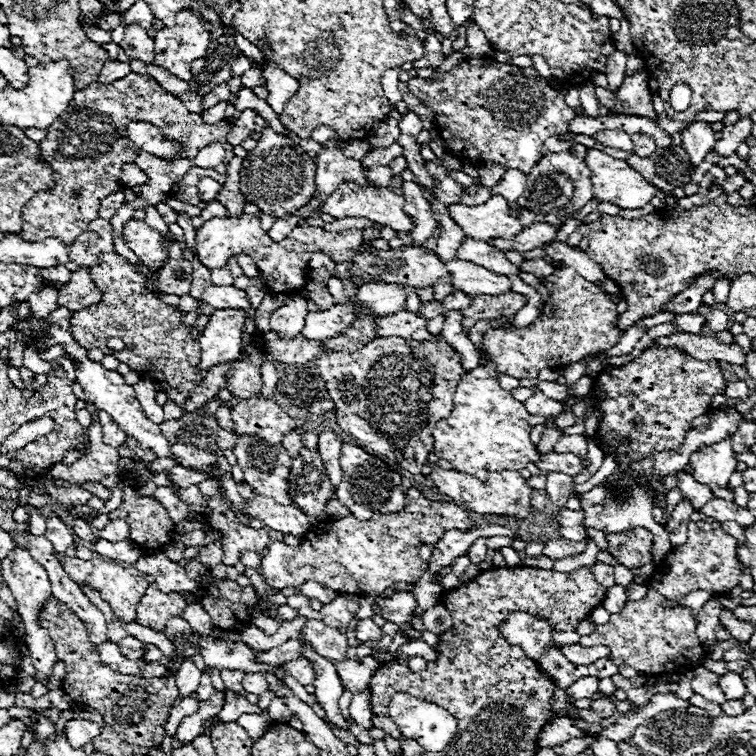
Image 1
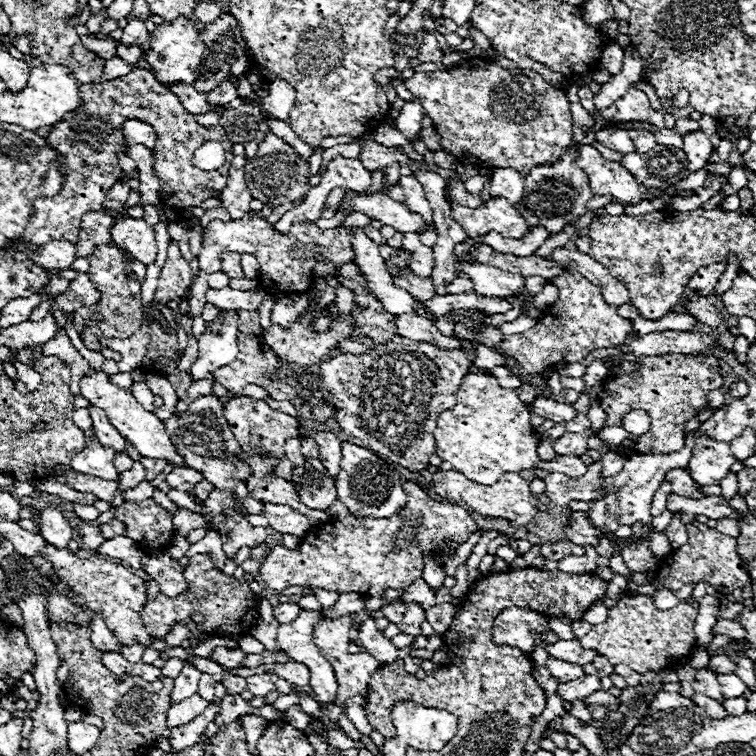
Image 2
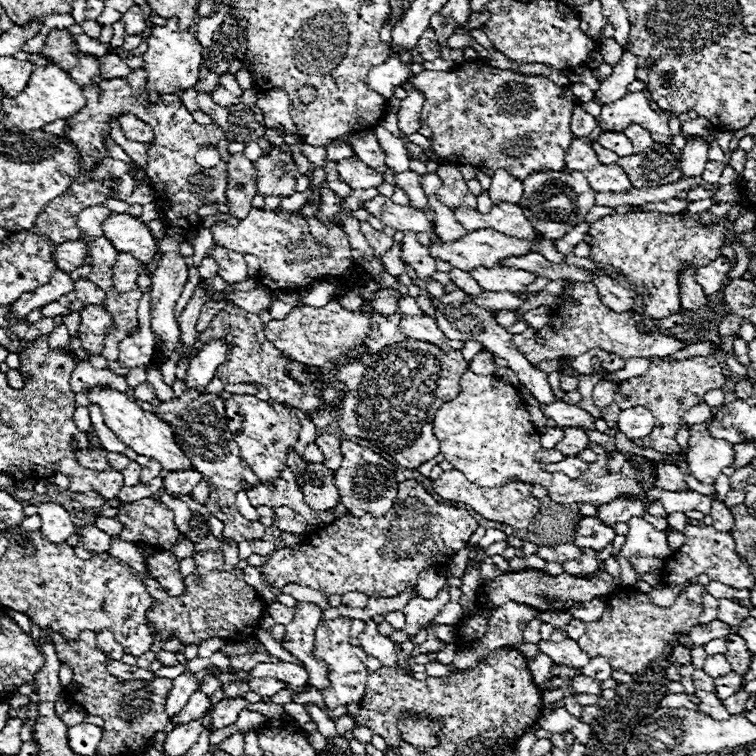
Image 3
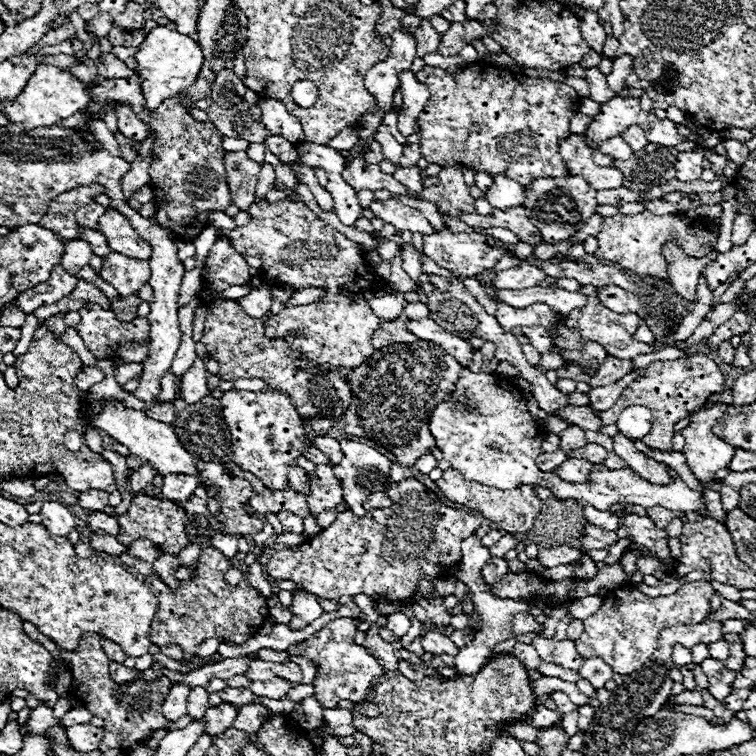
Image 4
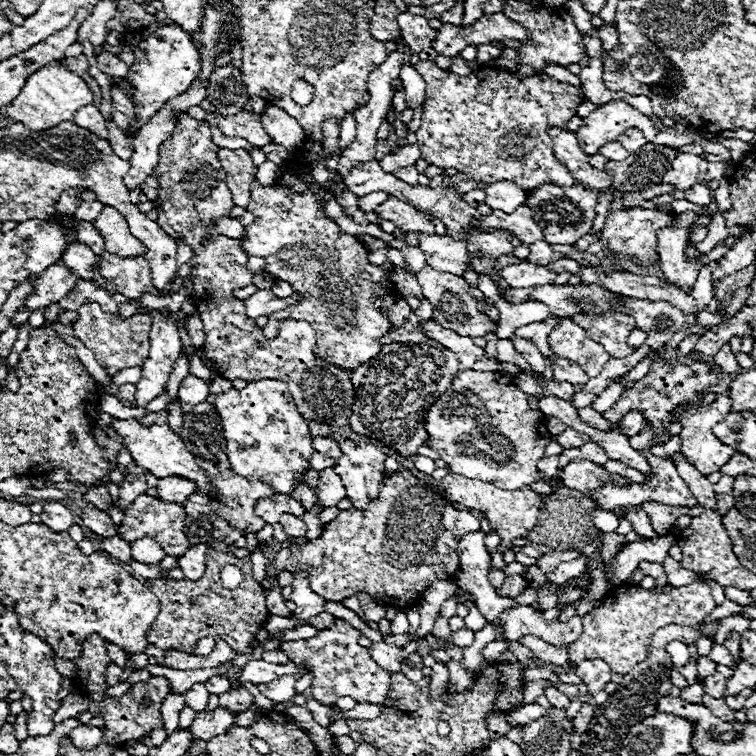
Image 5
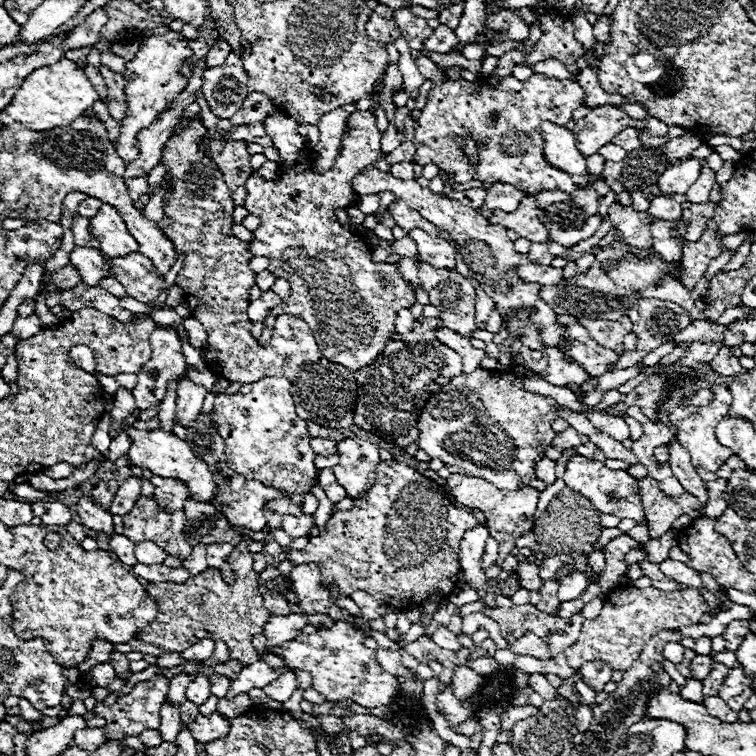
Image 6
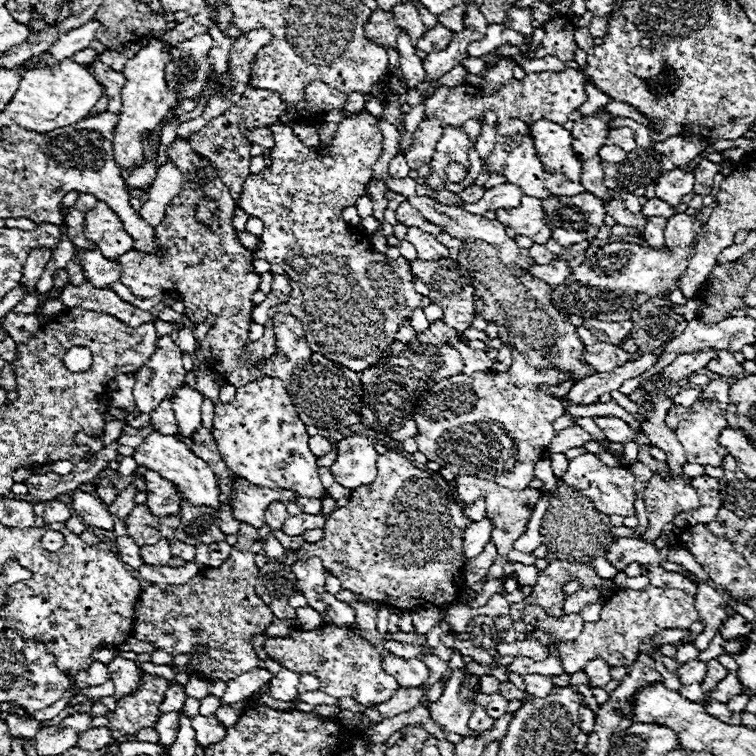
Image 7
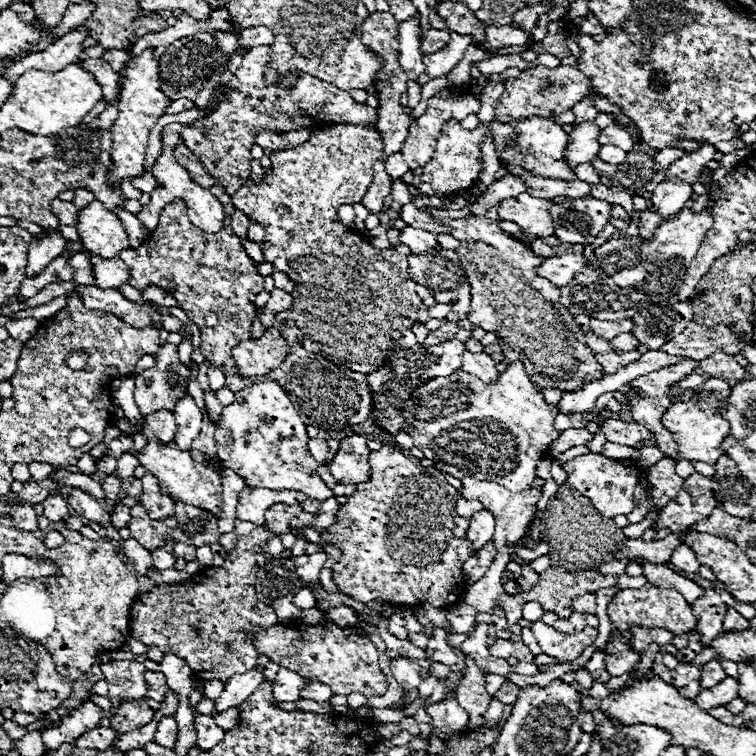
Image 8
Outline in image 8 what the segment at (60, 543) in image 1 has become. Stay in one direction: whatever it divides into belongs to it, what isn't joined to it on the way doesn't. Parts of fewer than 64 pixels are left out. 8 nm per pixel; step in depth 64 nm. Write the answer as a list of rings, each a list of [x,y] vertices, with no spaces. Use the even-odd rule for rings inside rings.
[[[52,494],[48,496],[44,502],[44,516],[50,520],[50,522],[58,522],[58,520],[64,520],[68,516],[68,502],[64,496],[60,494]]]

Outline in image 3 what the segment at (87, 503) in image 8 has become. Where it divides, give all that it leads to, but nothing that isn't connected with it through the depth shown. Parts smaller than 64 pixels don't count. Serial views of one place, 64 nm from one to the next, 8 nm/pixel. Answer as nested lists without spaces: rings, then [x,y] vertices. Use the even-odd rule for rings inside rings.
[[[96,516],[94,526],[98,526],[98,530],[102,530],[102,532],[106,532],[110,536],[118,536],[122,532],[122,528],[124,528],[116,518],[106,518],[106,516]]]

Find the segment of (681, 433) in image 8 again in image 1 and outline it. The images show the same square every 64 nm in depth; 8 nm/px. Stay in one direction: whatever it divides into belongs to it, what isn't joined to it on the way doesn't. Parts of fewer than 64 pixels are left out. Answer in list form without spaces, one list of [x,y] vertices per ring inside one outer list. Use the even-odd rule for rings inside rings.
[[[726,438],[712,446],[704,446],[700,452],[690,456],[694,466],[692,476],[708,484],[710,488],[728,488],[730,476],[736,472],[736,458],[732,452],[732,442]]]

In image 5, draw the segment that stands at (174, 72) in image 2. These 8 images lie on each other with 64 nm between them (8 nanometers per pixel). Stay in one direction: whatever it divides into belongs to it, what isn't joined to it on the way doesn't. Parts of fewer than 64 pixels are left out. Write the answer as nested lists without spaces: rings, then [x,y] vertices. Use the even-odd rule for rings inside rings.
[[[158,26],[146,40],[142,40],[134,50],[134,64],[130,68],[128,80],[134,86],[134,108],[136,124],[144,126],[150,118],[166,104],[170,98],[186,92],[200,72],[200,52],[190,40],[190,36],[180,26]]]

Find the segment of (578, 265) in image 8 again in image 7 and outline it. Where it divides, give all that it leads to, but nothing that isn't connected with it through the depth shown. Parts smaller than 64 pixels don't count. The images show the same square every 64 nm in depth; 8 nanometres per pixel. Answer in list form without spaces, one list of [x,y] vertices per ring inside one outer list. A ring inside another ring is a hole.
[[[554,260],[554,262],[544,264],[544,266],[534,264],[534,266],[530,266],[530,270],[528,270],[530,276],[544,280],[548,286],[558,286],[558,284],[562,284],[562,282],[570,276],[570,272],[572,272],[572,268],[568,266],[566,260]]]

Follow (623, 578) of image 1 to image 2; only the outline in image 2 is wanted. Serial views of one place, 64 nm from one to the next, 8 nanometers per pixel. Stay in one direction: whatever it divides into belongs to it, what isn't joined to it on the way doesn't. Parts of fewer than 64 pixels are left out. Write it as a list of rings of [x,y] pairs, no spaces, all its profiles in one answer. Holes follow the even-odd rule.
[[[616,551],[614,552],[613,557],[610,559],[610,568],[613,570],[613,572],[619,573],[625,579],[628,579],[628,577],[631,575],[631,572],[624,564],[622,557]]]

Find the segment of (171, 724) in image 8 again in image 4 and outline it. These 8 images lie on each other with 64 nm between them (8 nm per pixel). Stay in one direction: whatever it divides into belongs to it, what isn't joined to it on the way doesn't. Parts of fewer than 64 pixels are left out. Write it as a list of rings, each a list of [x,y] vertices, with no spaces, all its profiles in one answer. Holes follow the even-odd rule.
[[[174,684],[170,688],[170,692],[164,698],[164,706],[162,706],[162,714],[170,720],[176,722],[180,716],[186,714],[186,702],[188,702],[188,694],[190,694],[190,686],[182,686],[182,684]]]

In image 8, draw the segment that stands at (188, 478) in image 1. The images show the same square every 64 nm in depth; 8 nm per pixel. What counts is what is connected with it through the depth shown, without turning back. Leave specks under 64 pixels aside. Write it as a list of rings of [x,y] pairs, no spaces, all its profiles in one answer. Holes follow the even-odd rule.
[[[146,472],[142,478],[142,486],[144,486],[144,492],[140,496],[140,504],[146,506],[150,518],[168,518],[174,514],[174,500],[162,492],[160,488],[160,482],[150,474]]]

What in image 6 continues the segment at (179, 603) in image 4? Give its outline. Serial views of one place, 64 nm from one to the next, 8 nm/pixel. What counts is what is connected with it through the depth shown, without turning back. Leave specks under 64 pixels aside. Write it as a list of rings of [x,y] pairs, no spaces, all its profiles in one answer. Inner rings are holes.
[[[234,548],[226,562],[236,568],[236,574],[240,578],[248,578],[248,594],[218,594],[224,590],[224,580],[218,568],[206,568],[196,578],[186,580],[184,586],[176,582],[148,582],[146,590],[158,604],[158,616],[146,628],[142,628],[138,638],[142,642],[158,646],[162,652],[184,652],[200,638],[224,640],[230,650],[230,660],[240,660],[244,666],[260,660],[252,646],[252,636],[262,632],[270,612],[262,606],[262,596],[258,592],[258,574],[252,568],[252,552]]]

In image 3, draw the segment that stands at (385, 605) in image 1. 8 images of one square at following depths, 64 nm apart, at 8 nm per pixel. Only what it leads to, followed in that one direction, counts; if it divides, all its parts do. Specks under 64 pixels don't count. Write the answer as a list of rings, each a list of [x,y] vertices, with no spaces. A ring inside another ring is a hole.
[[[394,610],[394,612],[386,612],[384,614],[384,620],[392,626],[392,628],[396,628],[396,630],[402,630],[404,628],[404,614],[402,614],[402,610]]]

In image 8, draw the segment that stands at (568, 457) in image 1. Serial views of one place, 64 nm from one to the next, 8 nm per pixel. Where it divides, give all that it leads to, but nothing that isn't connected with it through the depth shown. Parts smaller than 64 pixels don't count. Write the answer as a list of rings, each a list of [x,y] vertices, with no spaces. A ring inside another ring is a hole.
[[[590,452],[566,462],[564,470],[568,474],[566,478],[568,486],[572,486],[574,490],[590,498],[592,506],[600,514],[614,518],[620,514],[630,514],[634,510],[634,486],[640,478],[640,468],[634,460],[612,460],[612,458],[604,458],[600,454]]]

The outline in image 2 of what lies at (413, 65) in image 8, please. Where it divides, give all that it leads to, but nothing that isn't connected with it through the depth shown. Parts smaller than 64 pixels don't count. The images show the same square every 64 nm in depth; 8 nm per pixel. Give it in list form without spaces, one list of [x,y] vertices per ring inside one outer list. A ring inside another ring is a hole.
[[[414,98],[412,102],[406,102],[400,116],[396,118],[396,128],[404,134],[404,138],[414,144],[414,136],[422,130],[422,106]]]

